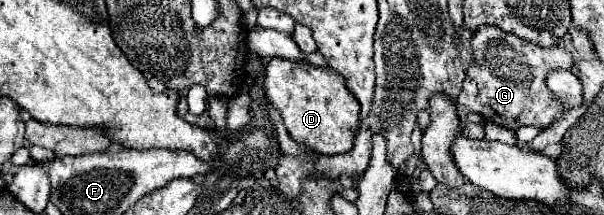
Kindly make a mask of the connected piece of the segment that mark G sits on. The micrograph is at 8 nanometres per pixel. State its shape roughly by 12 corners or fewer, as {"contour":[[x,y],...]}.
{"contour":[[495,25],[471,39],[457,115],[517,131],[561,115],[545,79],[565,47]]}

